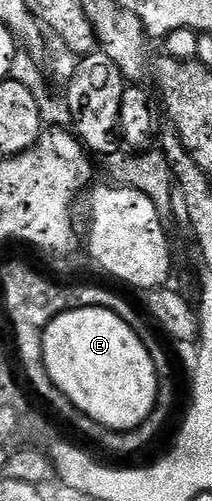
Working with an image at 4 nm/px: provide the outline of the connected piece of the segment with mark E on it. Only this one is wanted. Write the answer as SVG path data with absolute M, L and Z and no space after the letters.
M82 307L81 309L73 309L61 313L53 322L47 326L43 334L43 363L47 366L47 372L51 380L57 385L60 396L72 403L81 413L85 413L93 421L97 421L100 427L108 427L114 431L132 431L137 425L141 425L149 417L149 413L153 413L155 402L159 396L159 378L153 369L153 361L149 357L149 353L145 349L145 345L141 341L141 337L137 334L129 324L121 317L117 317L117 313L113 313L104 307Z

